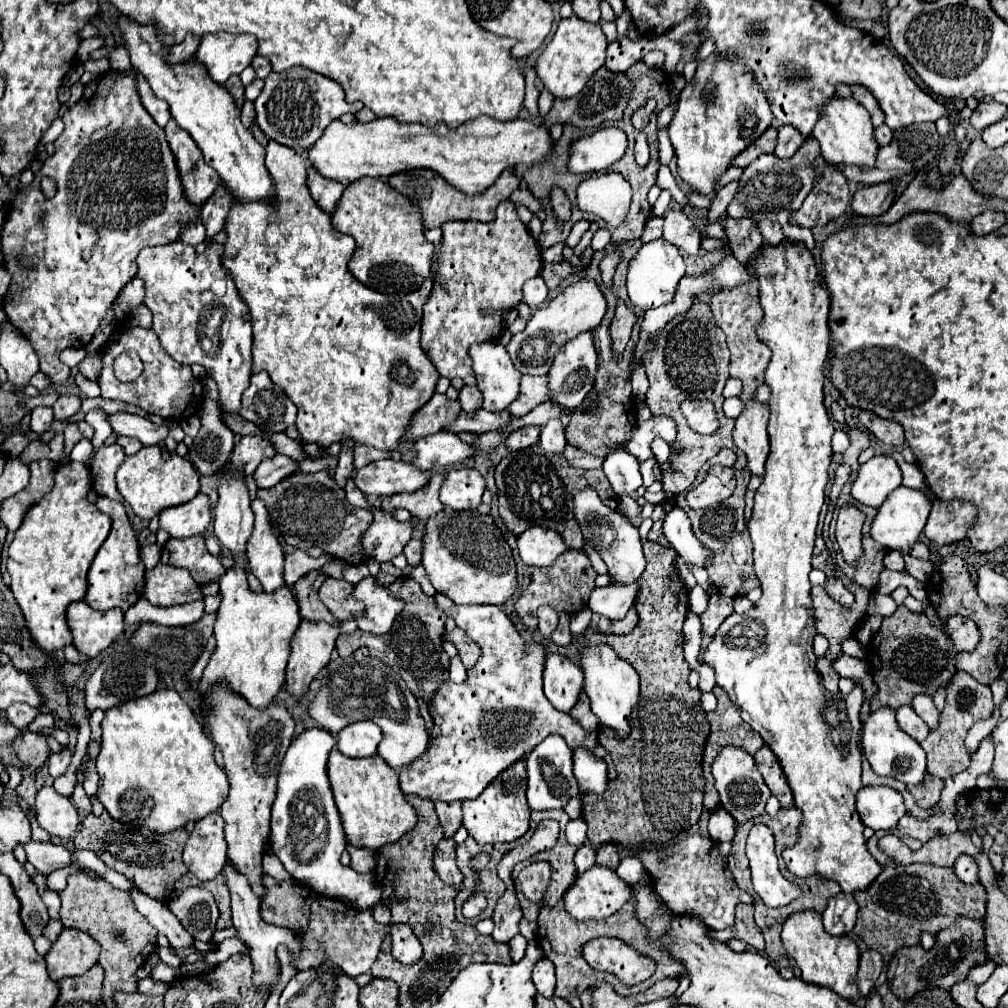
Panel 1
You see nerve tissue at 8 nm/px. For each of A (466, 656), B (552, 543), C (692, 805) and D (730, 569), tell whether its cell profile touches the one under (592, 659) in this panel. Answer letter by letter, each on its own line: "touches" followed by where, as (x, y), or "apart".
A: apart
B: apart
C: touches (640, 689)
D: apart

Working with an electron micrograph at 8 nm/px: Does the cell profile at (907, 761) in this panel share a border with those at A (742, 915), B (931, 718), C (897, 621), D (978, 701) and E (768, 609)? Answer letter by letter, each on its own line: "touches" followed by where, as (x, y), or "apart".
A: apart
B: apart
C: touches (884, 707)
D: touches (925, 755)
E: touches (860, 734)

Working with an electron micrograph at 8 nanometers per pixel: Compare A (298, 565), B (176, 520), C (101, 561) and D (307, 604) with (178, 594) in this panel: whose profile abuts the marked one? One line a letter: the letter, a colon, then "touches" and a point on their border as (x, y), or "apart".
A: apart
B: apart
C: touches (144, 583)
D: apart

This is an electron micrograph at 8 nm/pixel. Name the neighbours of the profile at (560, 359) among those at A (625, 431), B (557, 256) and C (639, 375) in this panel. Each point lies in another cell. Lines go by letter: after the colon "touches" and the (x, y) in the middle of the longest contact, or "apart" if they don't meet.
A: touches (597, 368)
B: apart
C: apart

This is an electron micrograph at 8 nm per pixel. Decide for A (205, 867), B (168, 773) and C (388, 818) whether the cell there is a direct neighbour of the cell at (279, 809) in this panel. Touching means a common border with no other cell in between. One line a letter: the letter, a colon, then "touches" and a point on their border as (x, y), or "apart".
A: apart
B: apart
C: touches (333, 797)

